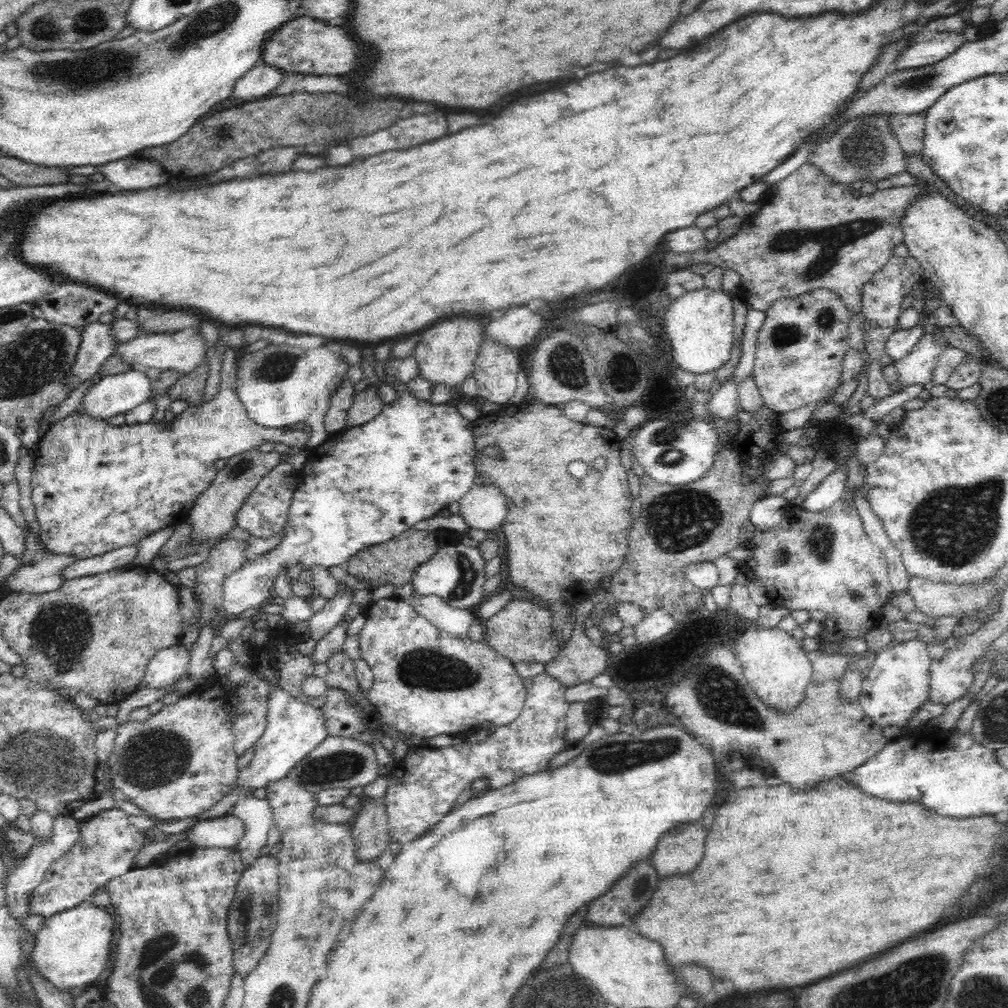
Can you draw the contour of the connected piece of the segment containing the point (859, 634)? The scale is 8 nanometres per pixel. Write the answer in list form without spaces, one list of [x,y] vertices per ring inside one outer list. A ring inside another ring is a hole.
[[[843,498],[836,502],[829,510],[821,512],[808,512],[800,505],[793,505],[787,509],[785,516],[776,526],[762,530],[752,530],[752,537],[746,545],[753,553],[753,557],[740,563],[739,572],[746,573],[751,581],[764,580],[764,584],[774,584],[774,600],[770,600],[774,606],[782,606],[793,610],[822,610],[826,613],[826,629],[815,636],[817,642],[824,646],[826,655],[845,654],[854,656],[855,661],[847,664],[847,670],[859,670],[862,678],[866,678],[870,672],[870,666],[866,666],[866,660],[856,657],[856,653],[847,652],[844,642],[850,637],[864,638],[868,630],[872,630],[883,624],[881,614],[882,606],[891,600],[894,589],[889,577],[889,564],[881,550],[869,540],[863,529],[860,513],[851,500]]]

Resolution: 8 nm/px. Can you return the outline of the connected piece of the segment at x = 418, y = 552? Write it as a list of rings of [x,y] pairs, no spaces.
[[[408,529],[390,541],[363,549],[356,556],[348,559],[345,569],[350,576],[356,576],[356,578],[368,582],[369,590],[380,588],[385,584],[402,586],[411,581],[413,572],[429,558],[432,558],[439,548],[460,543],[459,536],[458,532],[446,529],[433,531]]]

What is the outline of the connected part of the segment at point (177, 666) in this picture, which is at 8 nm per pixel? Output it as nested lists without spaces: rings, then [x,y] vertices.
[[[182,644],[156,651],[144,670],[141,686],[159,689],[174,685],[186,676],[189,664],[188,648]]]

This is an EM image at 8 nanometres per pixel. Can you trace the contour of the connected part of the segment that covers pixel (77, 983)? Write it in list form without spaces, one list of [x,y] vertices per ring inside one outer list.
[[[91,900],[48,916],[35,934],[34,948],[30,954],[34,971],[62,992],[94,984],[98,976],[109,966],[114,926],[116,920],[108,906],[98,907]]]

